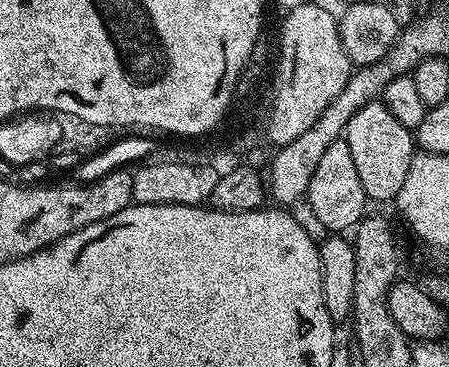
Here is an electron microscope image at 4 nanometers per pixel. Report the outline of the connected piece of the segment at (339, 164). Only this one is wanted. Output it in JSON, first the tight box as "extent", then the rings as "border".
{"extent":[305,138,369,234],"border":[[[345,138],[335,140],[333,146],[325,150],[317,170],[313,170],[313,178],[309,178],[305,204],[311,207],[316,222],[327,228],[323,230],[331,234],[350,233],[368,211],[369,201],[361,186],[357,165],[354,164],[353,154],[349,150],[349,142]]]}

